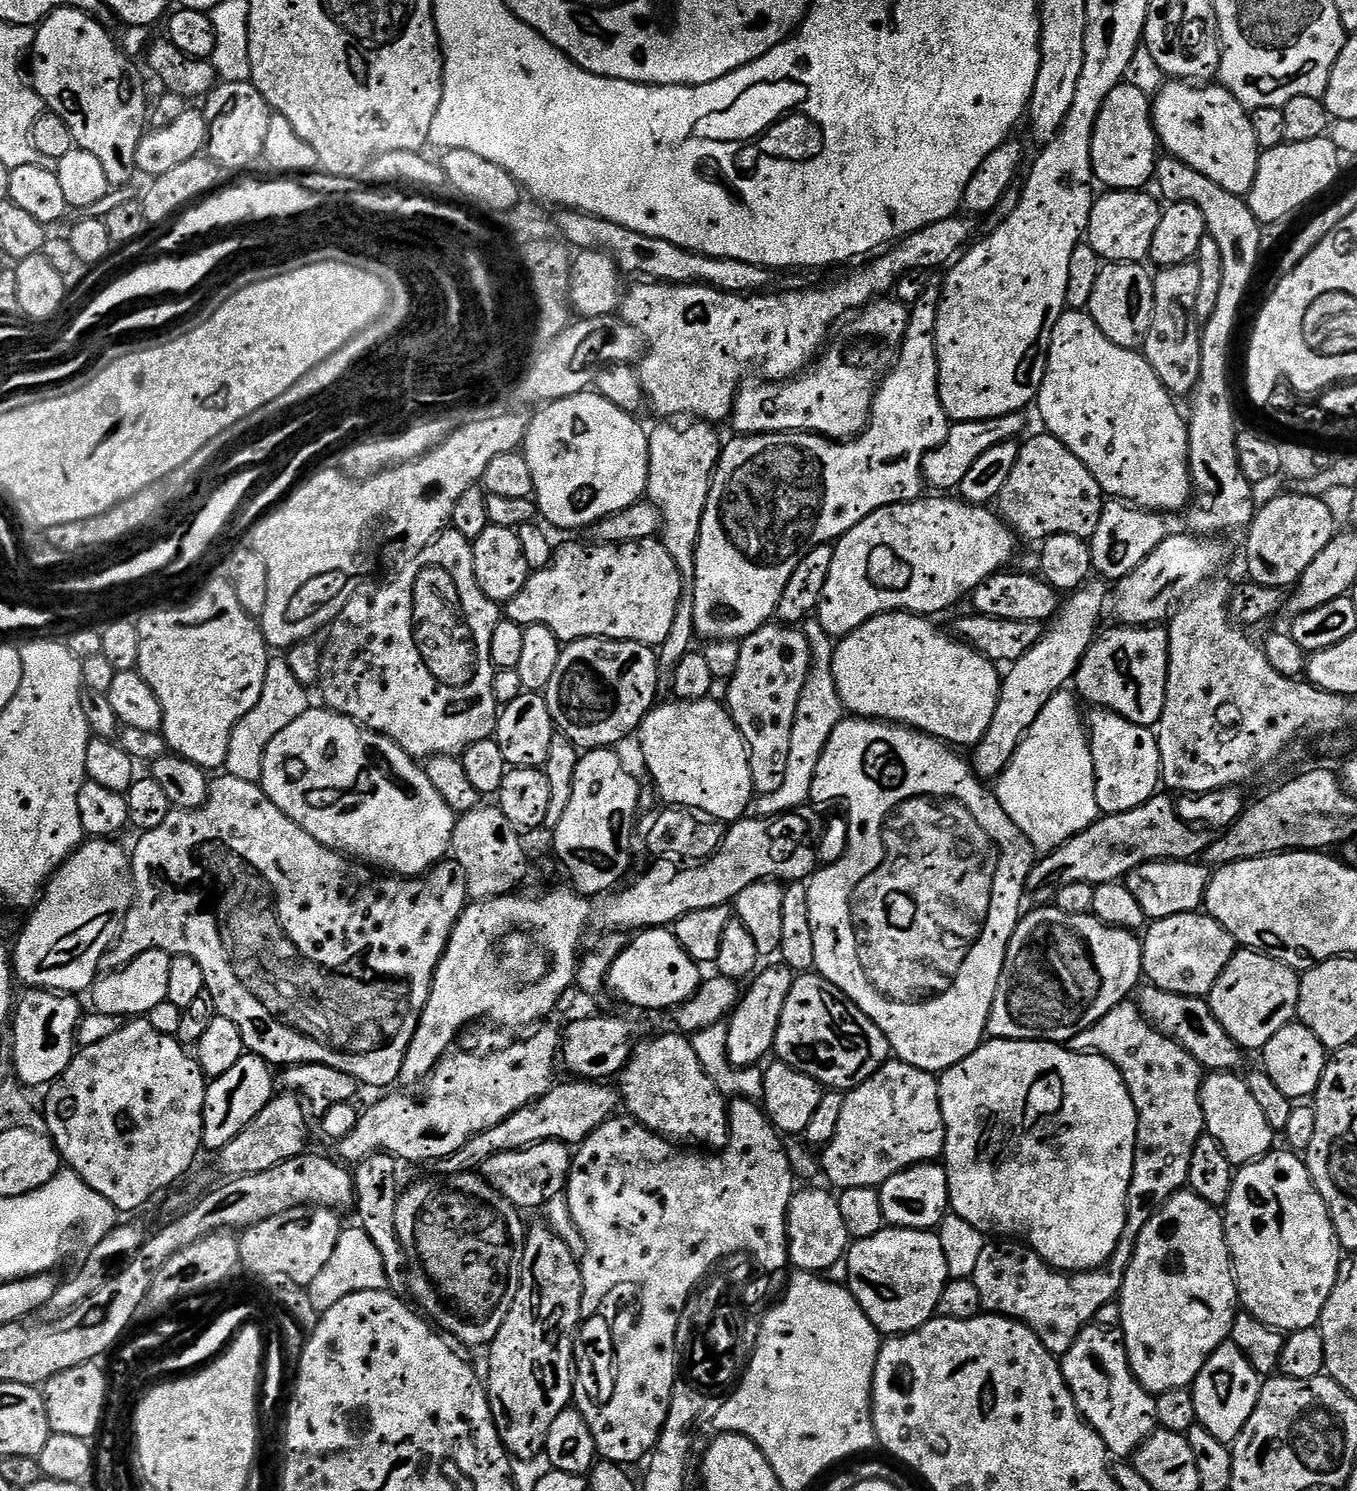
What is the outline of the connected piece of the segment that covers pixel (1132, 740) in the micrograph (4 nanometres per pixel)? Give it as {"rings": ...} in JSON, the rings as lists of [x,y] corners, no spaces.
{"rings":[[[1092,710],[1086,716],[1086,731],[1088,742],[1092,745],[1092,761],[1094,762],[1094,774],[1096,775],[1096,801],[1101,813],[1119,817],[1121,814],[1133,812],[1135,808],[1141,808],[1157,795],[1162,784],[1160,771],[1160,741],[1157,733],[1152,728],[1144,728],[1141,724],[1130,722],[1122,718],[1116,712],[1107,710]]]}

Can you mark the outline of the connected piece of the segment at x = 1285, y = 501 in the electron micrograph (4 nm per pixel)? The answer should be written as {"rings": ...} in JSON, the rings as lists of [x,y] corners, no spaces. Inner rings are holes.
{"rings":[[[1287,495],[1274,497],[1265,508],[1263,505],[1246,529],[1249,572],[1247,575],[1259,584],[1279,590],[1286,589],[1287,584],[1295,585],[1306,570],[1306,566],[1310,566],[1310,562],[1314,562],[1314,558],[1318,558],[1322,550],[1326,550],[1326,546],[1338,531],[1338,525],[1332,517],[1332,508],[1327,504],[1329,502],[1327,499],[1318,496]]]}

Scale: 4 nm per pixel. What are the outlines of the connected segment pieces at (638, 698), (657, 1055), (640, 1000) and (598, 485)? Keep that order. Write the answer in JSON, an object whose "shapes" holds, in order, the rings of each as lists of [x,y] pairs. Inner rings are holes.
{"shapes":[[[[603,636],[565,643],[558,658],[558,666],[554,669],[554,678],[550,678],[550,686],[546,690],[553,725],[580,750],[612,748],[631,732],[633,735],[657,703],[656,683],[660,680],[660,668],[652,652],[655,651],[646,644],[633,640],[605,640]]],[[[684,1034],[675,1035],[656,1036],[633,1047],[632,1056],[618,1076],[623,1107],[628,1107],[631,1119],[665,1138],[697,1140],[697,1145],[723,1149],[728,1143],[729,1101],[724,1101],[716,1085],[719,1083],[698,1062],[691,1039]]],[[[661,926],[637,931],[633,936],[636,937],[618,952],[606,979],[607,987],[624,996],[626,1003],[636,1008],[671,1009],[683,1004],[699,989],[701,965],[682,950],[675,931]]],[[[583,390],[573,396],[562,397],[543,405],[545,407],[537,416],[533,415],[528,422],[528,432],[524,436],[522,451],[526,462],[530,462],[530,474],[534,477],[534,499],[541,517],[545,516],[556,528],[580,528],[585,529],[597,520],[606,518],[618,510],[626,510],[626,506],[635,504],[645,495],[648,486],[648,432],[635,419],[633,413],[623,412],[614,402],[601,398],[595,391]]]]}

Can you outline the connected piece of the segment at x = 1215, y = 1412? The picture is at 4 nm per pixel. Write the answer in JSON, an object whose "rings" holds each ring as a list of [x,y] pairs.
{"rings":[[[1225,1342],[1209,1356],[1191,1385],[1197,1421],[1224,1444],[1231,1445],[1242,1436],[1250,1414],[1254,1414],[1262,1387],[1256,1366],[1238,1345]]]}

